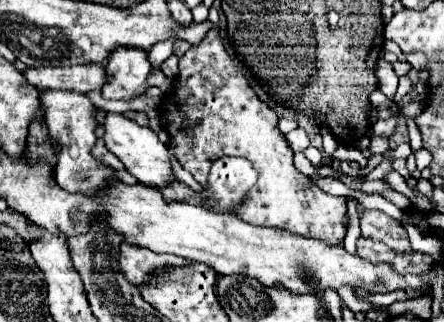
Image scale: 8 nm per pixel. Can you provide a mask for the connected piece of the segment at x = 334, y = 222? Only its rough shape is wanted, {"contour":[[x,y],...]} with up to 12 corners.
{"contour":[[215,30],[158,112],[204,188],[220,156],[258,172],[232,214],[342,244],[320,190]]}

